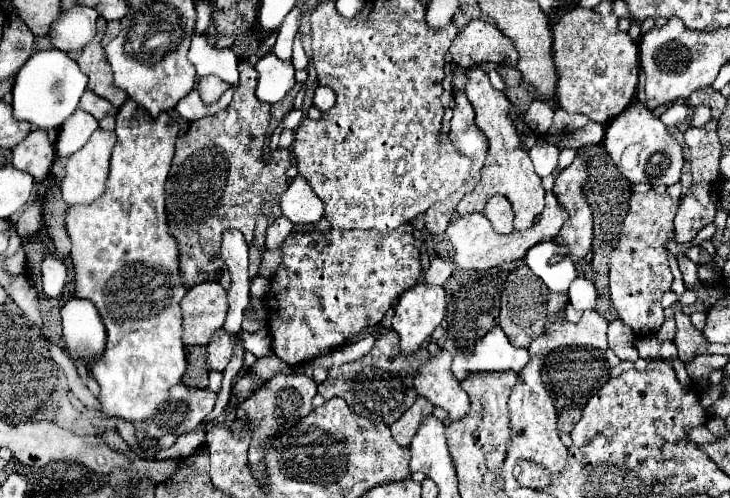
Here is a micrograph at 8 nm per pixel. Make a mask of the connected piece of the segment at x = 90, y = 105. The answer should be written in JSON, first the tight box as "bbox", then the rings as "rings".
{"bbox":[79,91,117,121],"rings":[[[85,91],[83,93],[83,97],[81,97],[81,103],[79,103],[79,107],[83,109],[83,111],[87,111],[87,113],[91,113],[97,121],[101,121],[103,117],[107,117],[107,115],[117,115],[117,107],[113,107],[107,99],[103,99],[103,97],[99,97],[99,95],[95,95],[93,91]]]}

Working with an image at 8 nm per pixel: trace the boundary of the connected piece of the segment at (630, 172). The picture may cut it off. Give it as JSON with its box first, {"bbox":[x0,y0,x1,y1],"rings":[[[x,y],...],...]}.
{"bbox":[603,101,683,185],"rings":[[[641,101],[631,103],[623,113],[619,113],[613,121],[609,121],[603,137],[603,147],[617,169],[631,183],[649,183],[657,185],[673,185],[681,177],[683,169],[683,147],[671,137],[667,127],[655,117]]]}

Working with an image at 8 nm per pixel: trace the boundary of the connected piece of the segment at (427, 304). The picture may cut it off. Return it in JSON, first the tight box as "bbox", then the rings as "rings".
{"bbox":[393,283,447,355],"rings":[[[419,283],[411,289],[407,289],[395,307],[395,317],[393,317],[393,331],[399,335],[399,347],[401,353],[413,355],[433,333],[433,329],[443,321],[447,309],[445,301],[445,291],[443,287],[429,287],[425,283]]]}

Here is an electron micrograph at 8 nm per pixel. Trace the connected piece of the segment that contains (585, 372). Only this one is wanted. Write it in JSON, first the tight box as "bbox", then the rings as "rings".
{"bbox":[541,347,609,409],"rings":[[[557,347],[545,357],[545,369],[541,371],[545,385],[553,397],[553,405],[557,409],[583,407],[587,399],[601,389],[601,385],[609,379],[609,367],[605,359],[605,351],[601,349],[581,349],[581,347]]]}

